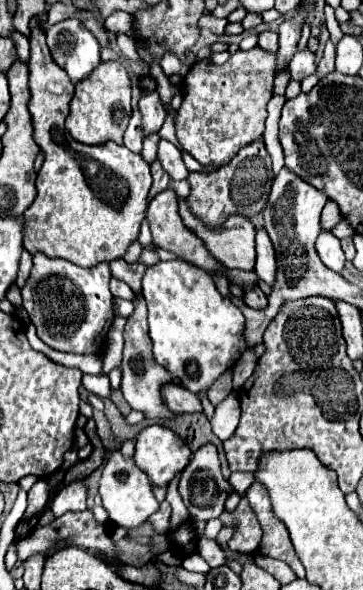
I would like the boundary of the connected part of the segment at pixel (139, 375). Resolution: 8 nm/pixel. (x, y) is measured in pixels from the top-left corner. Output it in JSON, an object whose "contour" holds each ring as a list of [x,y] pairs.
{"contour":[[[135,297],[135,311],[133,315],[127,319],[125,325],[125,349],[123,349],[123,363],[121,363],[121,391],[127,399],[127,403],[131,405],[131,409],[141,411],[147,419],[173,419],[175,413],[171,413],[165,407],[165,401],[161,397],[161,387],[165,383],[171,383],[173,377],[169,375],[169,371],[165,371],[163,367],[159,367],[153,359],[151,353],[151,339],[147,335],[147,307],[145,307],[145,299],[143,297]]]}

